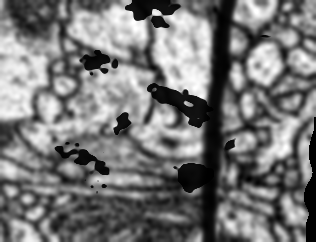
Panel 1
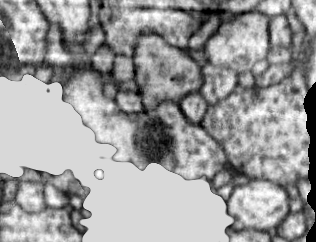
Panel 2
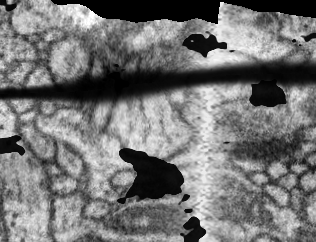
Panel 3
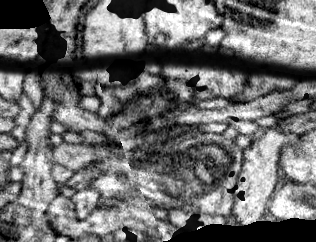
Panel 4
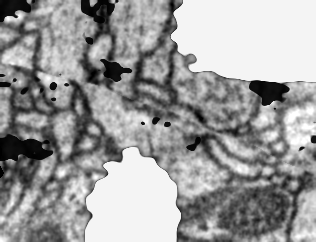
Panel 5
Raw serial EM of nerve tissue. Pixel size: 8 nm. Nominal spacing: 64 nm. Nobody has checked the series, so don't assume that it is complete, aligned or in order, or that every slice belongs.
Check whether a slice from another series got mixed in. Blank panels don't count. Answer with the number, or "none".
2

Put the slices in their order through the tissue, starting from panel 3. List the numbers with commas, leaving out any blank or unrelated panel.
3, 1, 4, 5

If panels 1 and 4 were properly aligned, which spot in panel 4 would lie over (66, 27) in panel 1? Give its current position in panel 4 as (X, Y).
(220, 13)

